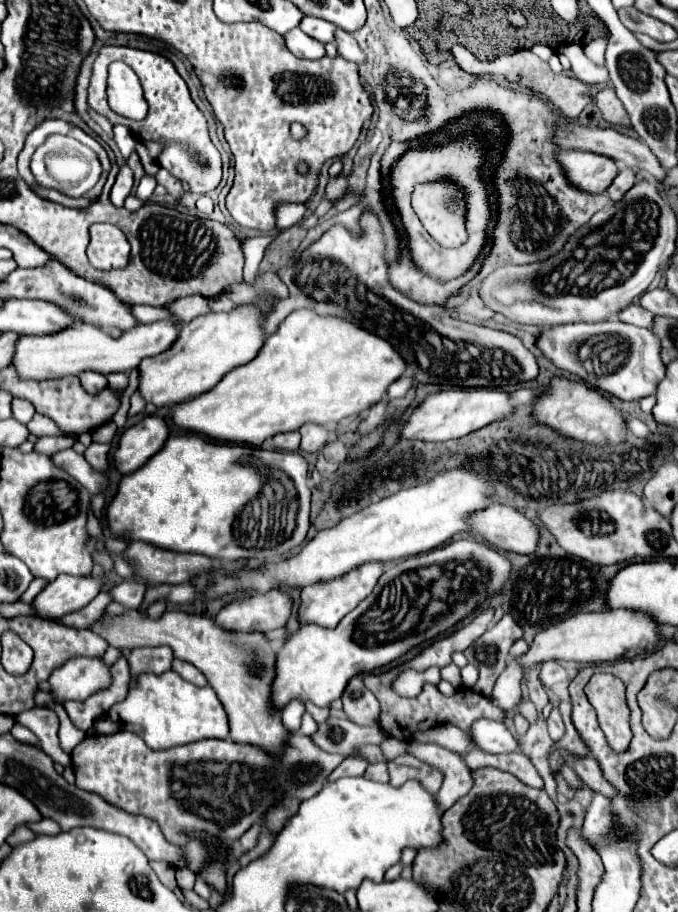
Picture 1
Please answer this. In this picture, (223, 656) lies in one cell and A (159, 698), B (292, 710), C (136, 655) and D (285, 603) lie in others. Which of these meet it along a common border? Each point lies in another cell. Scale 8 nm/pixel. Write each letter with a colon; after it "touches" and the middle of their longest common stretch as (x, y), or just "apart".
A: touches (223, 708)
B: touches (283, 724)
C: touches (154, 646)
D: touches (234, 631)

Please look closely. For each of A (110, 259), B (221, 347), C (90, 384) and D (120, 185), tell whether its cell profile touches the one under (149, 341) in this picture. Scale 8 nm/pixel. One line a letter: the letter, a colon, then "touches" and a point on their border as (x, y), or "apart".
A: apart
B: touches (161, 351)
C: touches (93, 371)
D: apart

